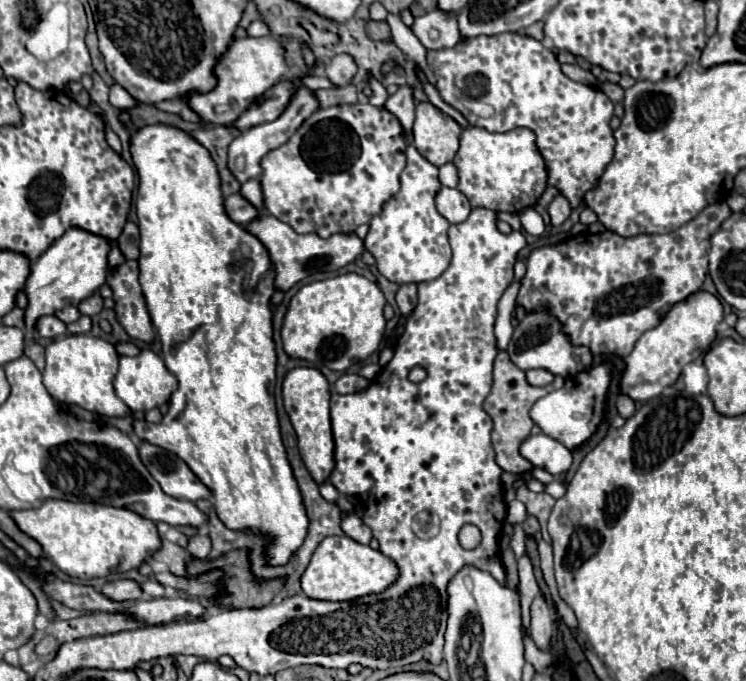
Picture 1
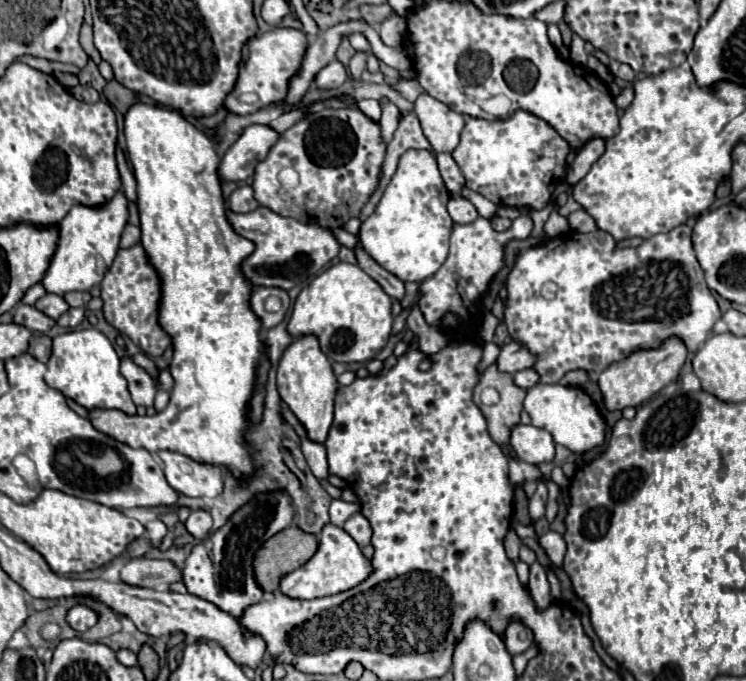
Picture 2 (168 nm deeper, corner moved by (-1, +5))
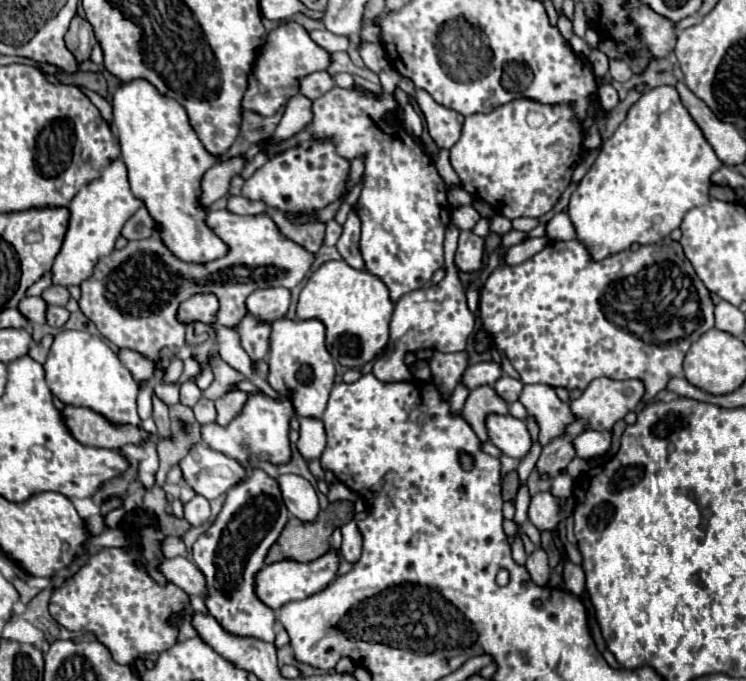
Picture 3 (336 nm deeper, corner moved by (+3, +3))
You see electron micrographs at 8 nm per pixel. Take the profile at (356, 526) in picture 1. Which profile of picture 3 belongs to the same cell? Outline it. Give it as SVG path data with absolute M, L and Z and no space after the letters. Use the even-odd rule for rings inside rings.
M364 510L360 513L355 514L355 516L346 523L342 525L342 557L346 561L358 561L360 553L362 553L362 535L358 531L356 523L365 518L368 515L368 510Z

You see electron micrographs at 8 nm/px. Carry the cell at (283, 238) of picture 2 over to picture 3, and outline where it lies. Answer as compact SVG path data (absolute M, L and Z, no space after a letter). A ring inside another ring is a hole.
M228 209L212 211L206 219L208 227L230 247L228 255L206 265L190 265L176 259L160 241L148 237L128 241L124 249L102 257L94 275L86 279L82 289L80 309L98 327L98 331L122 349L134 349L150 361L158 361L162 347L184 347L186 327L176 321L178 303L192 293L210 291L220 299L218 323L238 327L244 317L246 297L264 287L296 287L310 271L316 255L284 237L268 213L236 215Z

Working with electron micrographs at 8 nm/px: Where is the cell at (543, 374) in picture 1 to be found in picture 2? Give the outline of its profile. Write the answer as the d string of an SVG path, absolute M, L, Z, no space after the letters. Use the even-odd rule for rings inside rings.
M522 369L518 373L514 373L514 383L520 387L520 389L530 389L538 383L538 373L534 369Z

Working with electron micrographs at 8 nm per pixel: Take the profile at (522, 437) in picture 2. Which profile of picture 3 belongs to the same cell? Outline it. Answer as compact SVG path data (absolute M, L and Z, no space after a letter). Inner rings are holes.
M490 415L486 419L490 441L502 449L504 455L524 459L532 447L532 435L524 421L512 415Z

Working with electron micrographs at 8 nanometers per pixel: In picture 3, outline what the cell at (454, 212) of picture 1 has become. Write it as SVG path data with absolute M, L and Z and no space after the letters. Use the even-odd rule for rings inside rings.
M462 205L462 207L456 207L452 211L452 223L458 229L472 229L478 219L480 219L478 211L474 207L470 207L470 205Z

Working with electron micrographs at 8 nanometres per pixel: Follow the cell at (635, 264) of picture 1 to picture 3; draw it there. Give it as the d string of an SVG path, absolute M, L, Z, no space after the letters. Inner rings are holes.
M552 241L548 243L540 253L530 257L528 261L508 267L504 263L494 269L494 273L488 277L484 291L482 291L482 303L480 303L480 313L482 313L482 333L478 335L478 351L486 349L486 337L484 331L490 331L496 339L496 347L504 351L512 363L512 367L518 371L522 383L546 383L550 387L566 387L566 389L586 389L590 381L596 377L610 377L610 379L642 379L646 385L646 395L644 401L650 401L658 391L666 389L668 381L672 377L682 375L682 361L686 357L686 351L690 345L708 329L714 327L714 303L710 299L710 291L702 285L698 279L694 267L686 259L682 245L678 241L664 241L660 245L642 245L638 251L620 251L616 255L610 255L602 261L592 259L590 251L578 241Z

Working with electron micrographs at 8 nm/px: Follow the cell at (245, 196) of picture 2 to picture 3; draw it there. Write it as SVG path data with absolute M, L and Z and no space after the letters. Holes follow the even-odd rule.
M236 195L236 197L228 199L228 211L236 213L236 215L258 215L258 213L268 211L268 207L262 201L250 201L242 195Z

